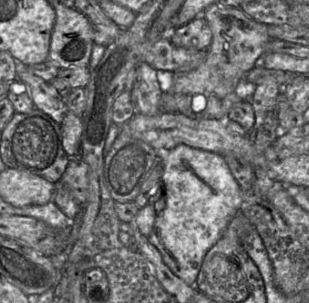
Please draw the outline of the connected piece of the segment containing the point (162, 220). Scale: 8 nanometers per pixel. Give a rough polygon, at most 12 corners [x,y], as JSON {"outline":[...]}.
{"outline":[[159,152],[166,204],[147,238],[195,286],[241,211],[222,155]]}

